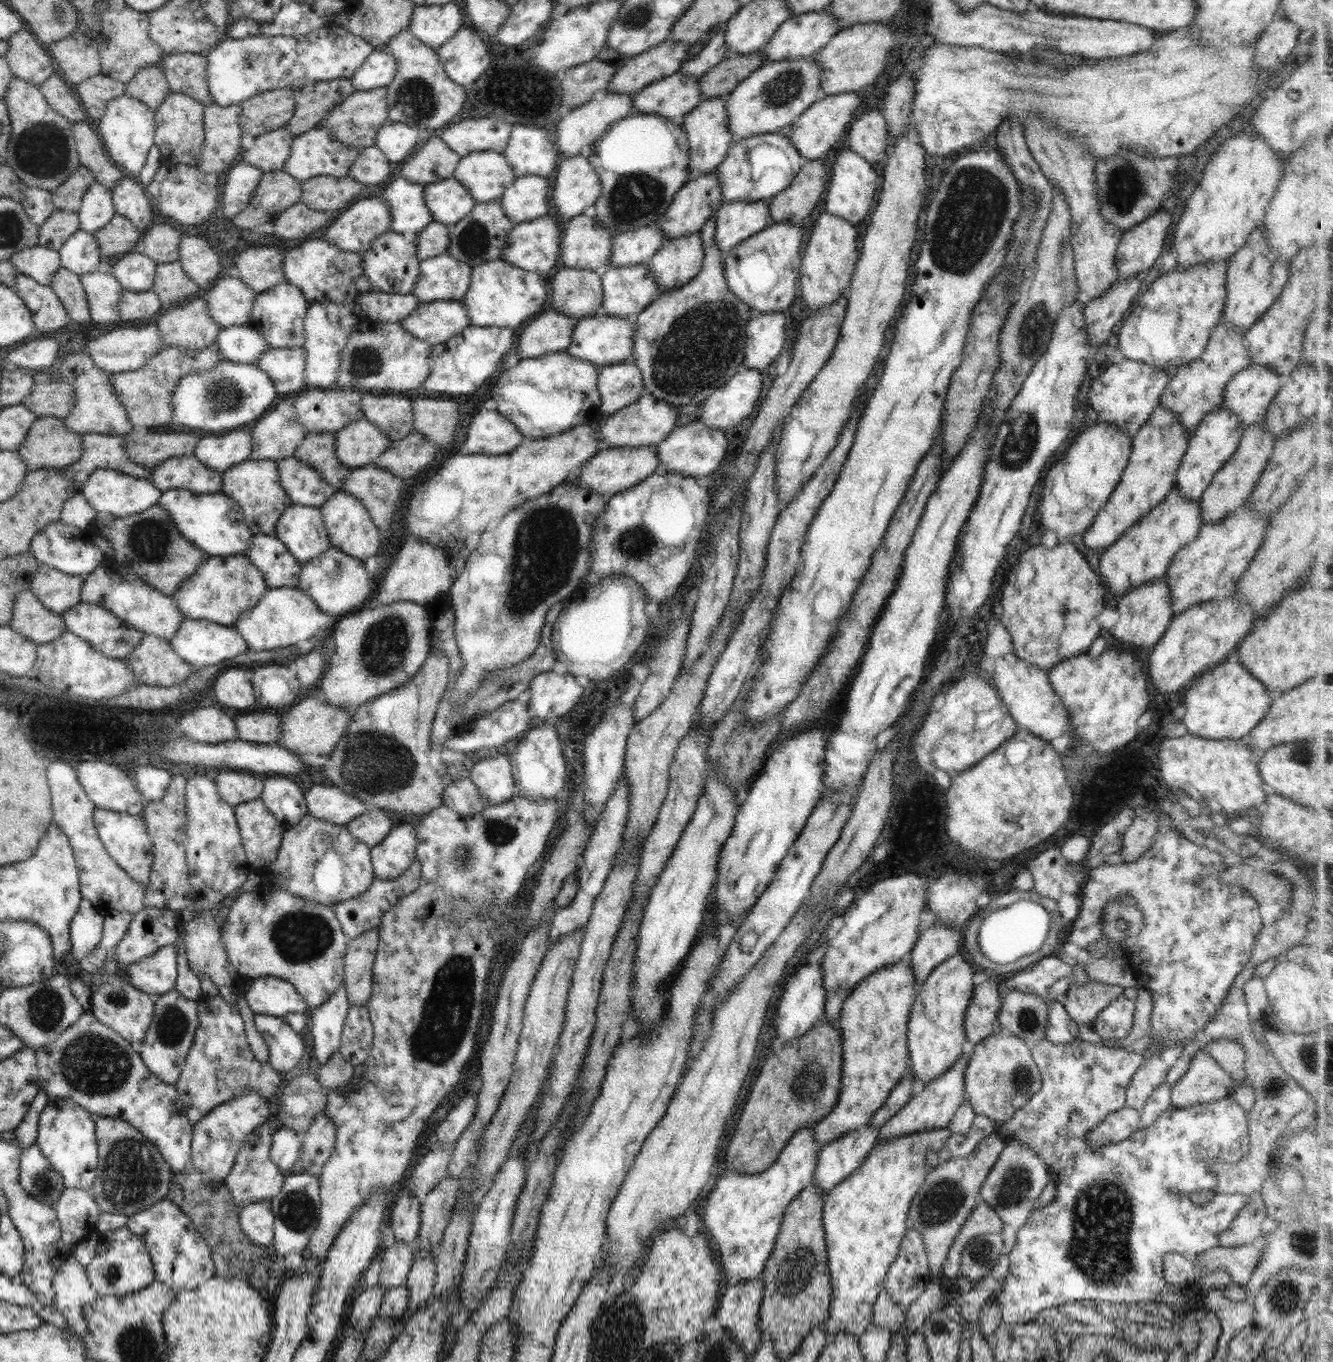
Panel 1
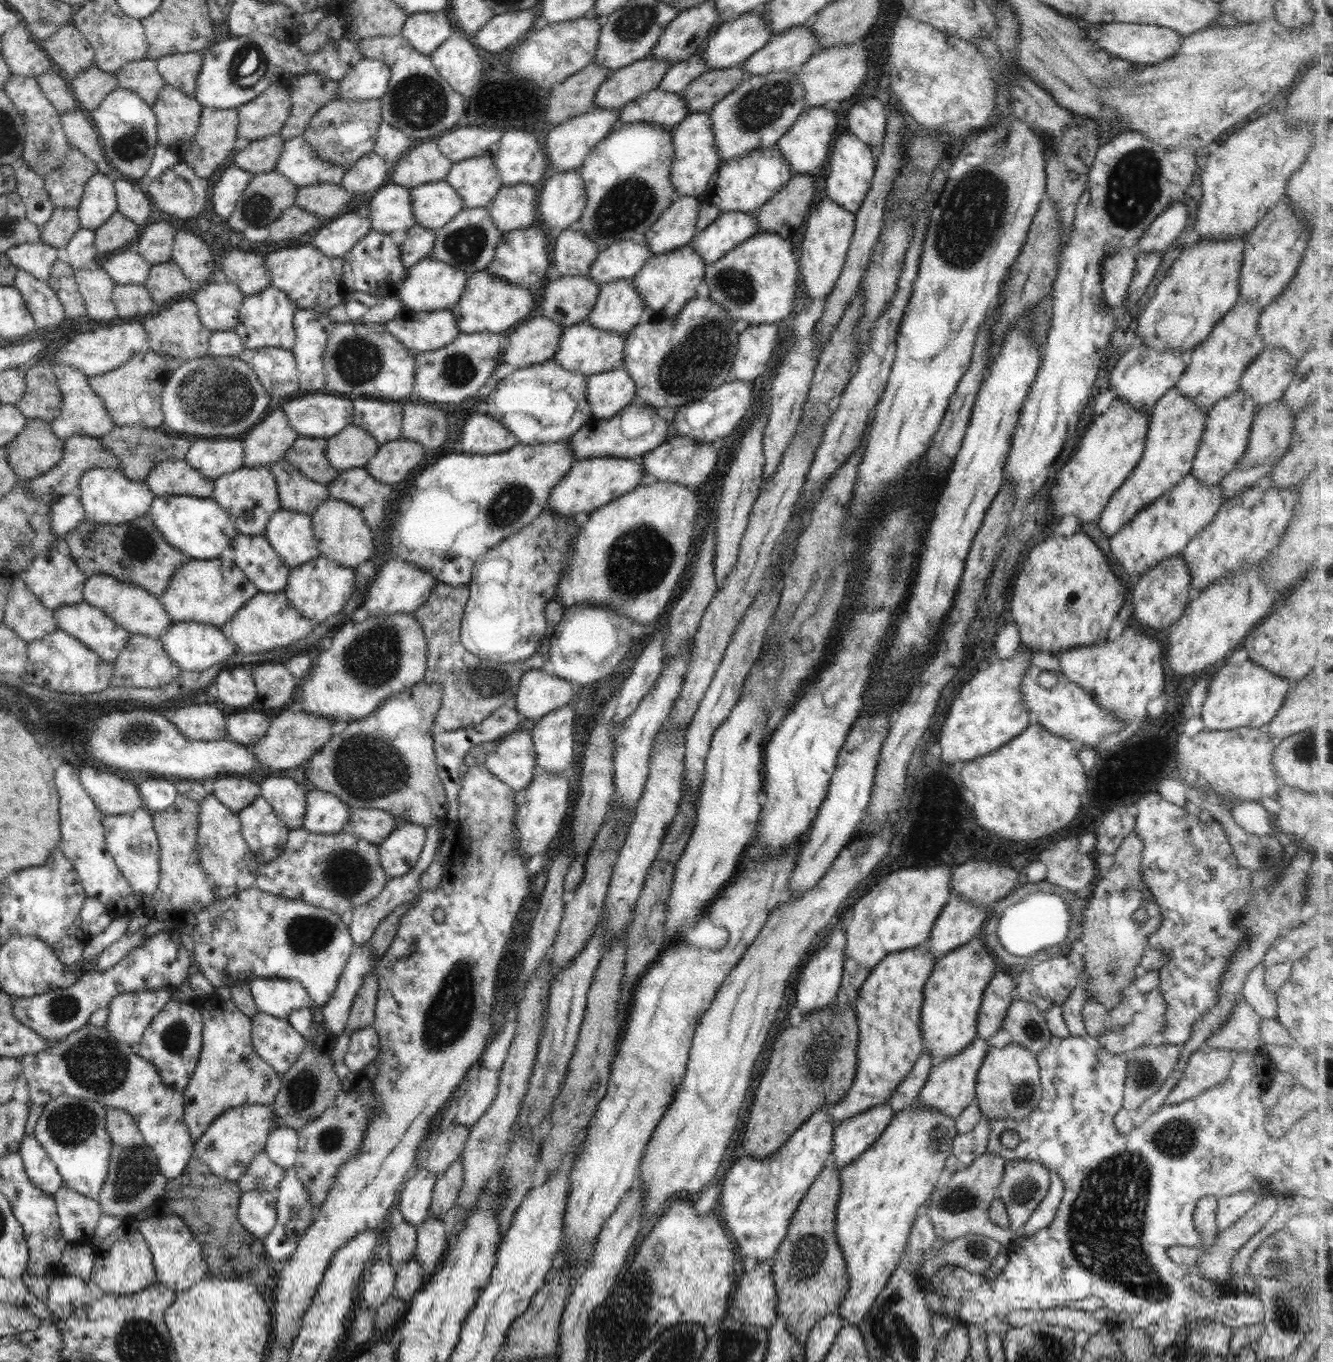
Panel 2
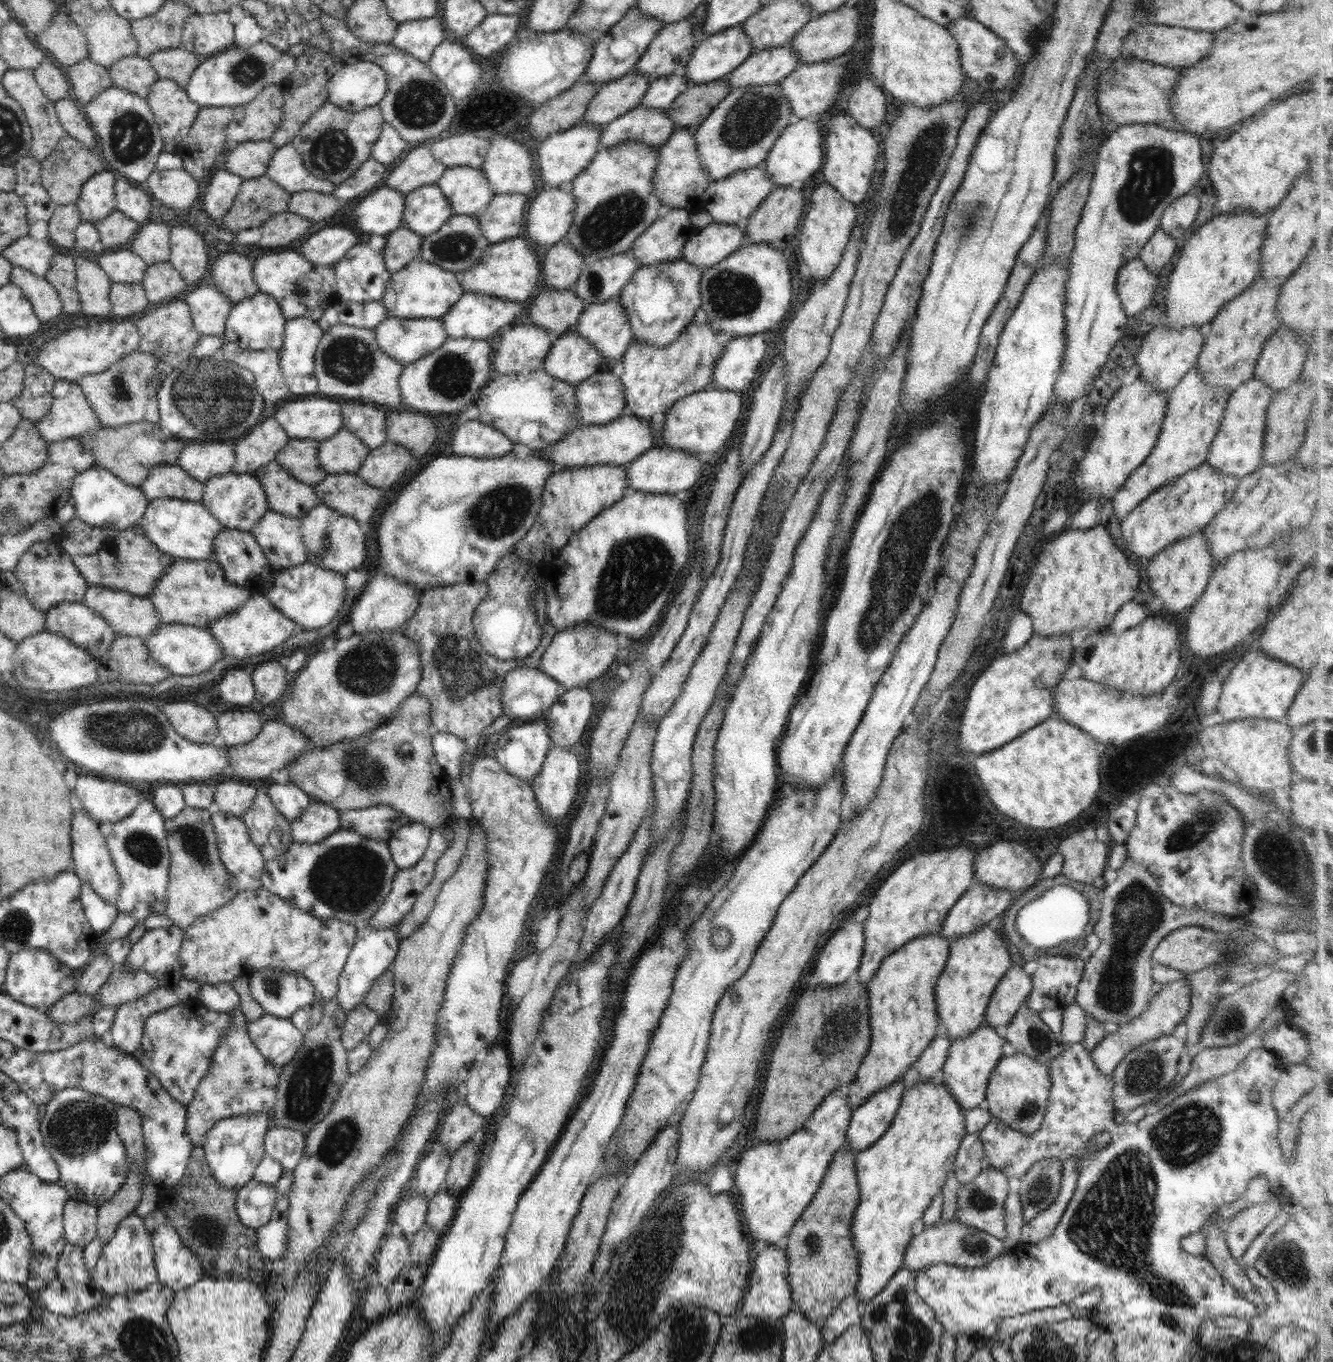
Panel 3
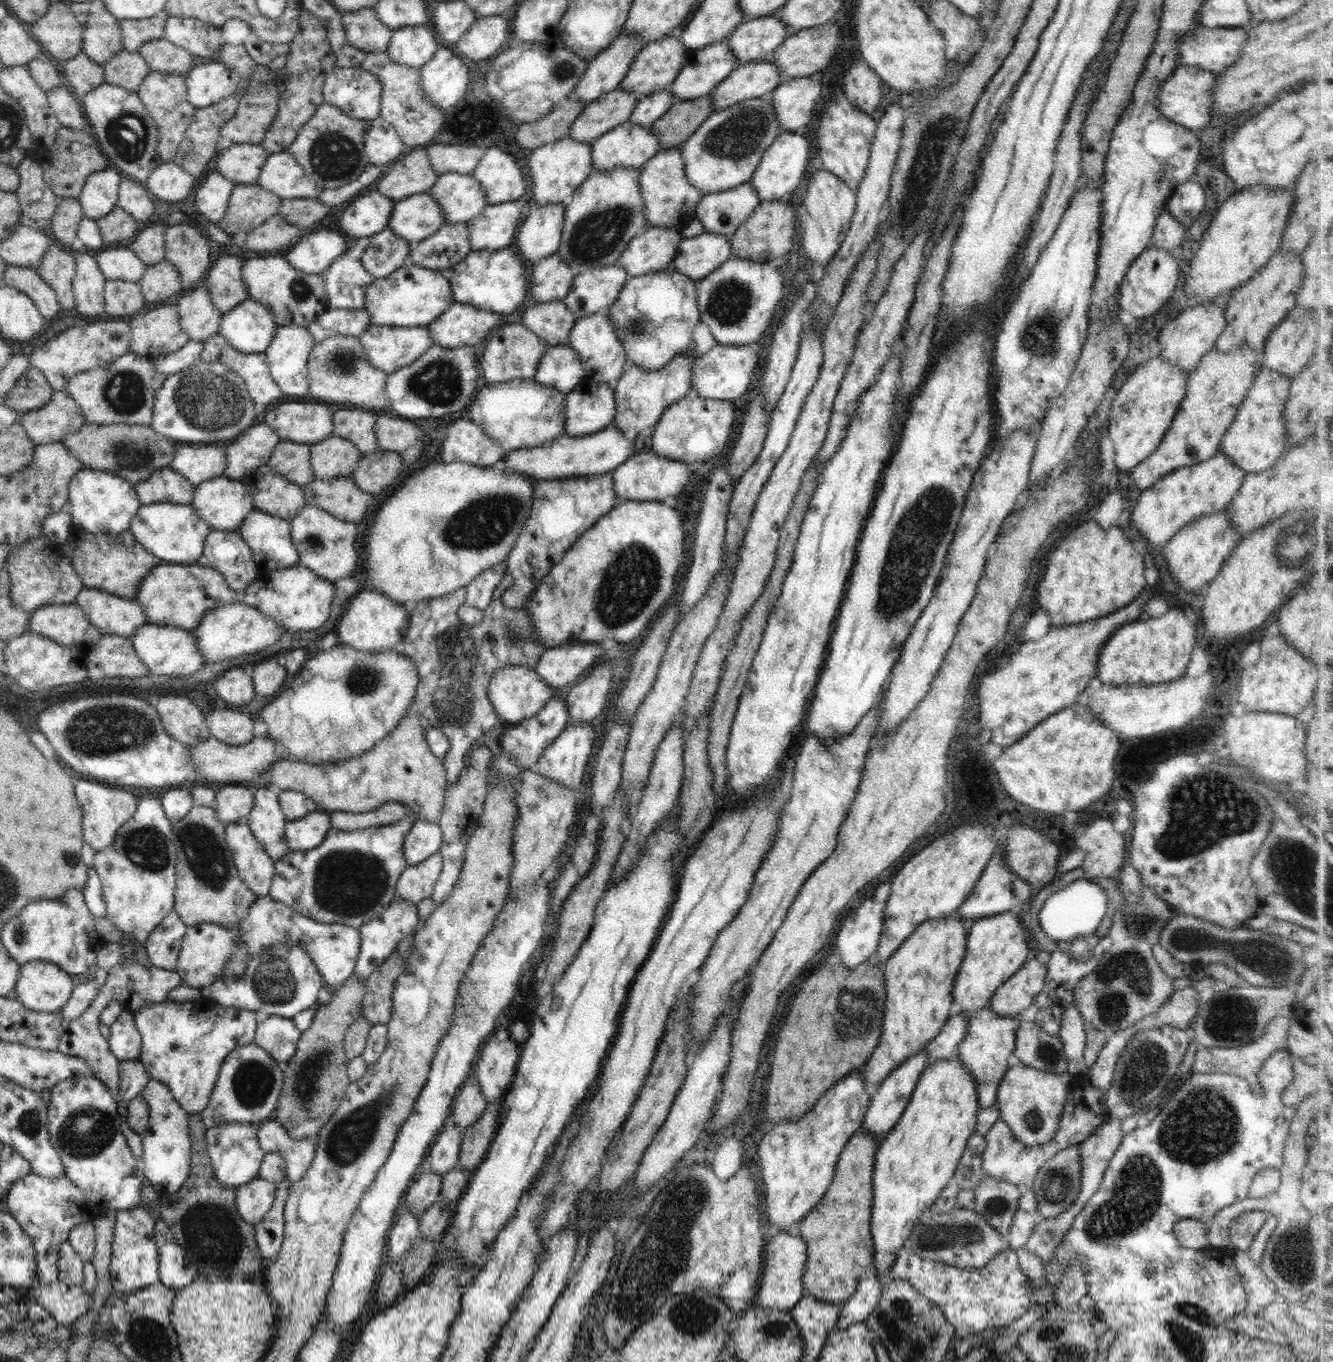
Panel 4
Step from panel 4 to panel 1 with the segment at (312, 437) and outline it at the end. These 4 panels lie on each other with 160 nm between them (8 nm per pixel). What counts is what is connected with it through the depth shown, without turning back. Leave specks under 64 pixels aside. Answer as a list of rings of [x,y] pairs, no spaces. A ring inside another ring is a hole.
[[[307,387],[291,400],[300,426],[308,433],[335,433],[351,422],[363,419],[359,390],[346,387],[314,389]]]

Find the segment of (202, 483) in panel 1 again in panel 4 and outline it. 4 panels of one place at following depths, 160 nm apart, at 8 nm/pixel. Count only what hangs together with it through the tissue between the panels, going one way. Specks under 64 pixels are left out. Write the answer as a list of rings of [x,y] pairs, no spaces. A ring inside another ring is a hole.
[[[168,466],[155,470],[150,478],[135,483],[134,487],[142,505],[157,502],[190,505],[196,486]]]

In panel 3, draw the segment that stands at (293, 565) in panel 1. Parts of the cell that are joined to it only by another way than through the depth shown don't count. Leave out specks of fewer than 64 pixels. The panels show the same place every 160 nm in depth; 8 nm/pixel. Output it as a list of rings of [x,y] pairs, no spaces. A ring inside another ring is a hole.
[[[224,528],[214,539],[211,559],[223,568],[224,581],[246,587],[253,594],[270,585],[278,573],[278,569],[269,566],[263,554],[252,533]]]

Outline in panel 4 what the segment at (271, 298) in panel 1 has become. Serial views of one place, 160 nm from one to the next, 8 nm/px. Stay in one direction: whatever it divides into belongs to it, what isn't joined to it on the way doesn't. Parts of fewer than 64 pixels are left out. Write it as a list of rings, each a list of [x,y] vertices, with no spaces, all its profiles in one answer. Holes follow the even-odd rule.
[[[246,299],[222,315],[219,335],[240,352],[264,353],[276,328],[270,310]]]

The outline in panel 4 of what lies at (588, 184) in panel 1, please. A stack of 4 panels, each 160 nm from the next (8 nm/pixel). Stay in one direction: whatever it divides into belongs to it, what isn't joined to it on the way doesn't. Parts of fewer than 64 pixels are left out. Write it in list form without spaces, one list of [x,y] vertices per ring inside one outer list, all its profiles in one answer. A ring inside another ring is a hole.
[[[562,205],[531,206],[526,220],[519,223],[515,235],[516,242],[513,245],[518,252],[522,252],[524,260],[529,260],[534,264],[557,252],[565,223],[564,209],[565,207]]]

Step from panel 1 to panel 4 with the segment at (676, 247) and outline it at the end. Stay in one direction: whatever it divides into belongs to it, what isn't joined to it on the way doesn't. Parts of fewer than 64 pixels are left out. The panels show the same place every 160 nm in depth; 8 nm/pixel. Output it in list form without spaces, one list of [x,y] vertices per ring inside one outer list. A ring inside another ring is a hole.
[[[672,268],[628,278],[606,315],[626,351],[627,363],[655,371],[665,367],[677,354],[694,352],[696,343],[692,334],[696,324],[701,321],[695,284]]]

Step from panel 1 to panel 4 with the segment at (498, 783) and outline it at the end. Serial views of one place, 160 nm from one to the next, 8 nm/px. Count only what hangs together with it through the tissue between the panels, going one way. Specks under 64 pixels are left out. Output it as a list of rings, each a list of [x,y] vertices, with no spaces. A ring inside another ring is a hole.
[[[554,688],[553,697],[546,703],[546,706],[538,714],[521,720],[513,728],[503,730],[501,745],[503,751],[510,752],[514,763],[522,769],[530,769],[543,757],[544,750],[550,743],[566,728],[569,718],[569,710],[565,703],[565,691]]]

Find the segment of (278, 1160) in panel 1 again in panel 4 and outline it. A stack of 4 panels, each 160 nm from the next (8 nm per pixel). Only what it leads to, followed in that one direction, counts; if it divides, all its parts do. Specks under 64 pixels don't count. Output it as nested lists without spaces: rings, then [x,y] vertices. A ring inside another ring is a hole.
[[[264,1120],[257,1130],[259,1145],[265,1153],[277,1152],[286,1165],[287,1179],[293,1183],[300,1180],[315,1157],[313,1140],[296,1140],[274,1120]]]

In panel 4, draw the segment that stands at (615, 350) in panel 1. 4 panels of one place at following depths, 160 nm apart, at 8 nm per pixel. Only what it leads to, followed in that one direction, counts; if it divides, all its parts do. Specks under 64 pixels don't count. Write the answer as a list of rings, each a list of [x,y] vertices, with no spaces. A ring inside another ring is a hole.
[[[560,345],[545,349],[538,363],[534,381],[567,395],[580,381],[584,380],[585,375],[576,350],[569,345]]]

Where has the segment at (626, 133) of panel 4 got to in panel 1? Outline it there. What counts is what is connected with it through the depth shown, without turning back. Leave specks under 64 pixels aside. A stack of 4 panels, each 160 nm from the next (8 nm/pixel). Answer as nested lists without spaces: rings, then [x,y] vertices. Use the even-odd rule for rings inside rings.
[[[675,73],[651,82],[632,96],[634,112],[657,114],[682,125],[685,116],[703,99],[698,80]]]

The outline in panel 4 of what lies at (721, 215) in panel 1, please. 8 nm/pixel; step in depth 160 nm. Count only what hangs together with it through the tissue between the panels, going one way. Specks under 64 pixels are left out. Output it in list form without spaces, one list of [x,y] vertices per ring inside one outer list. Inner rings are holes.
[[[704,231],[692,238],[680,241],[672,269],[697,282],[717,270],[733,255],[729,239],[719,234]]]

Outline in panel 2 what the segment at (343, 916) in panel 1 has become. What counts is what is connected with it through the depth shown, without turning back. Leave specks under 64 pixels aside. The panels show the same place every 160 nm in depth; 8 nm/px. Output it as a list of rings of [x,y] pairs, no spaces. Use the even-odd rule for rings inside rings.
[[[440,826],[426,827],[425,830],[427,832],[427,839],[421,850],[416,866],[412,867],[404,876],[388,878],[386,888],[378,894],[378,897],[368,901],[365,905],[354,907],[351,912],[348,913],[346,920],[349,925],[350,936],[356,946],[368,943],[369,938],[372,938],[376,927],[383,918],[386,918],[386,916],[388,916],[392,910],[398,908],[398,906],[402,906],[405,902],[412,901],[412,899],[416,898],[420,893],[419,880],[421,874],[430,866],[430,863],[436,857],[439,836],[445,835],[445,838],[447,838],[445,828],[440,828]]]

